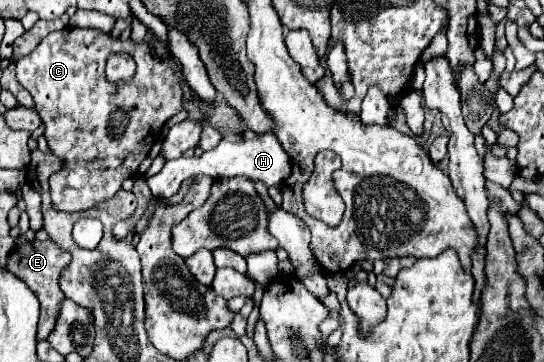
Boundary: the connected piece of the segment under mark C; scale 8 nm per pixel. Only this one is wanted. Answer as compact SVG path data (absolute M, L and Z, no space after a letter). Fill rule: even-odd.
M64 28L64 30L58 30L58 32L50 32L50 34L36 46L36 50L32 50L28 56L24 56L24 58L18 60L18 64L16 64L16 78L18 78L18 82L32 94L34 104L36 104L36 110L38 110L38 114L42 116L42 122L44 122L44 126L46 126L44 136L46 136L46 140L48 140L48 146L52 148L54 156L58 156L58 158L62 160L62 168L60 168L56 174L50 176L50 192L52 192L52 204L54 204L54 208L64 210L64 212L80 212L80 210L92 208L94 204L98 204L98 202L108 200L110 196L114 196L114 194L120 190L120 186L122 186L122 182L124 182L126 178L136 176L138 166L140 166L142 160L148 156L152 144L156 142L162 124L164 124L168 118L172 118L174 114L178 114L178 112L182 110L182 90L178 88L178 72L180 72L180 64L178 64L176 60L170 60L170 64L166 64L164 60L156 60L156 56L154 56L154 52L150 50L150 44L148 44L148 42L142 42L142 44L134 44L132 40L128 40L128 42L116 40L116 42L114 42L114 40L110 38L110 34L104 34L104 32L92 30L92 28ZM120 52L130 54L130 56L136 60L138 70L136 70L136 76L134 76L130 82L114 86L114 84L110 84L110 82L106 80L106 76L104 76L104 66L106 66L106 58L108 58L110 54L120 54Z

